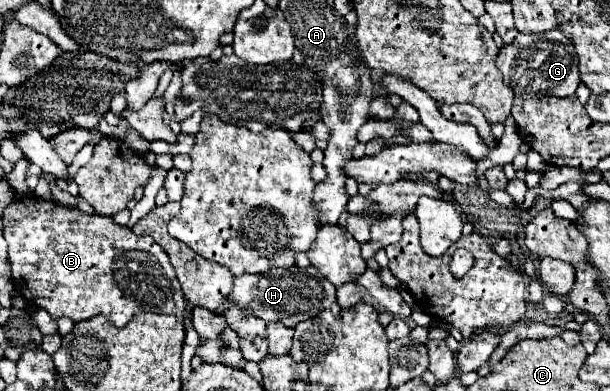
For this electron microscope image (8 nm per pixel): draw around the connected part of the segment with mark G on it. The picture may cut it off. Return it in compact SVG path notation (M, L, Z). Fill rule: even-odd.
M556 28L546 34L518 34L514 42L504 44L498 50L496 68L502 72L504 84L520 98L566 98L574 96L580 84L578 54L574 44Z

